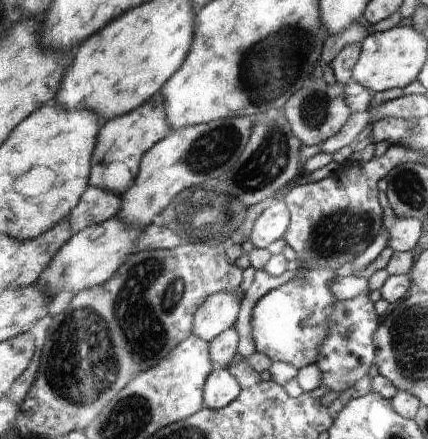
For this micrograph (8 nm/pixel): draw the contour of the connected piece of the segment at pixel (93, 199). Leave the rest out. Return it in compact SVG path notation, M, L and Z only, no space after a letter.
M90 186L83 195L83 201L71 214L74 231L82 233L92 225L106 222L119 215L122 198L110 191Z

